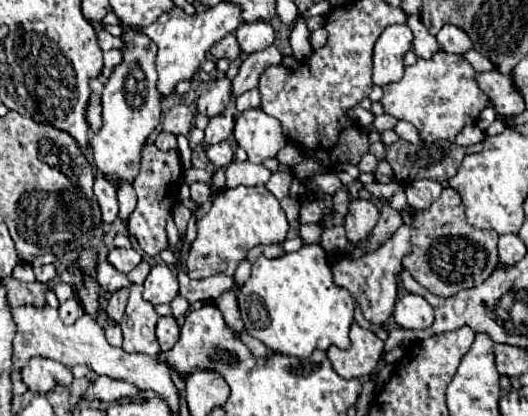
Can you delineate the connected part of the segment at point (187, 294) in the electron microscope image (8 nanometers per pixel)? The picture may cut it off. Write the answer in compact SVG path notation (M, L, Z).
M180 253L176 255L176 269L178 269L178 281L180 281L180 297L184 297L188 303L194 301L206 301L206 299L216 299L220 297L220 293L234 289L234 281L232 277L226 275L214 275L202 281L194 281L190 277L186 277L186 271L182 269L182 261L180 261Z

